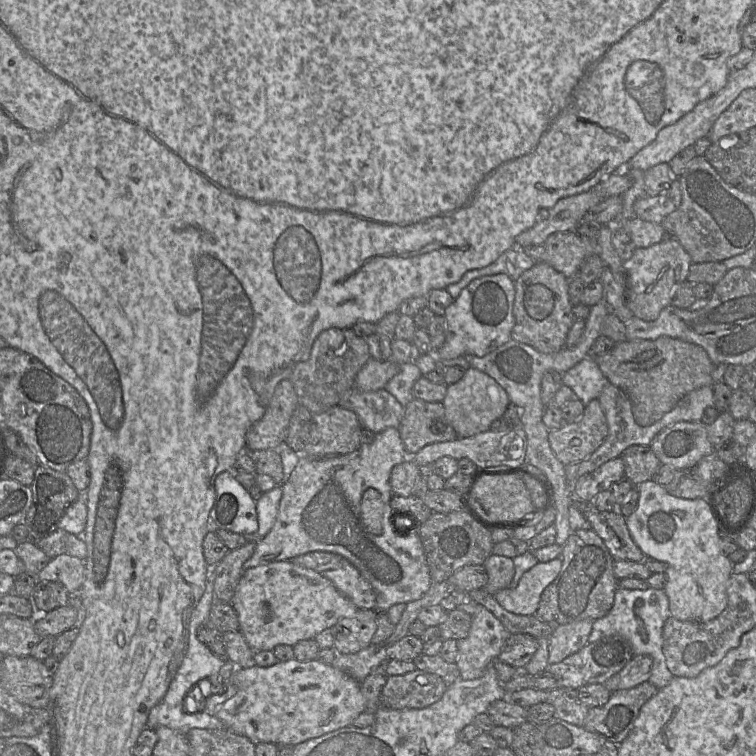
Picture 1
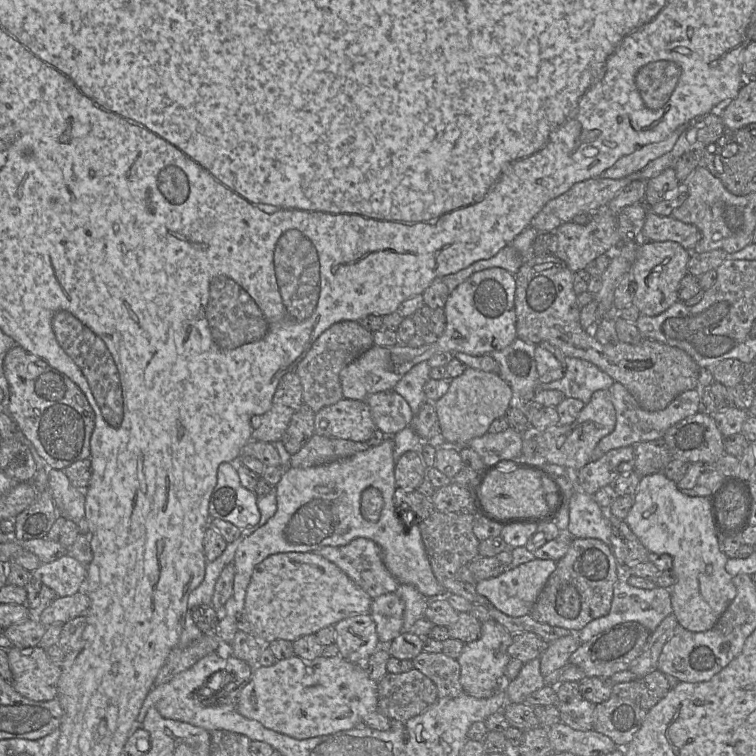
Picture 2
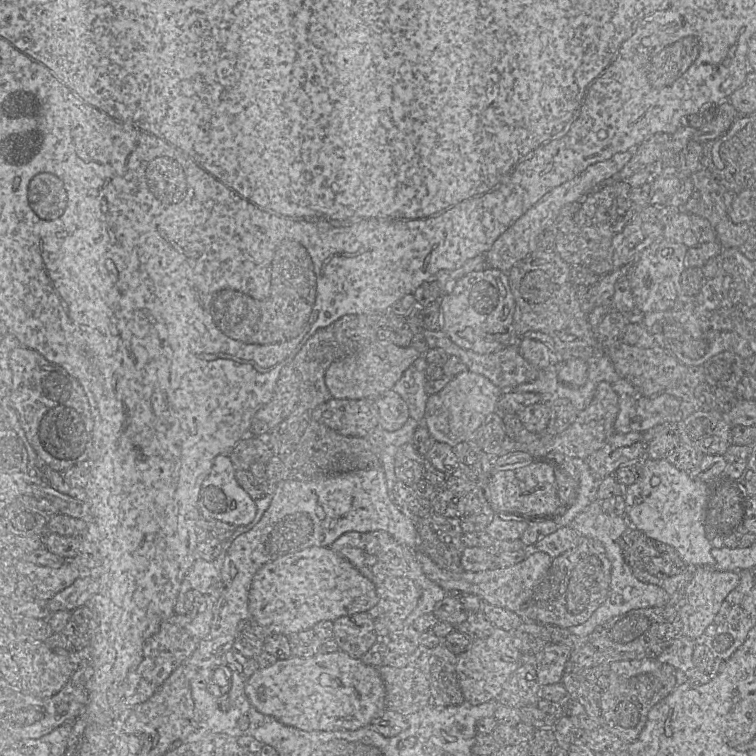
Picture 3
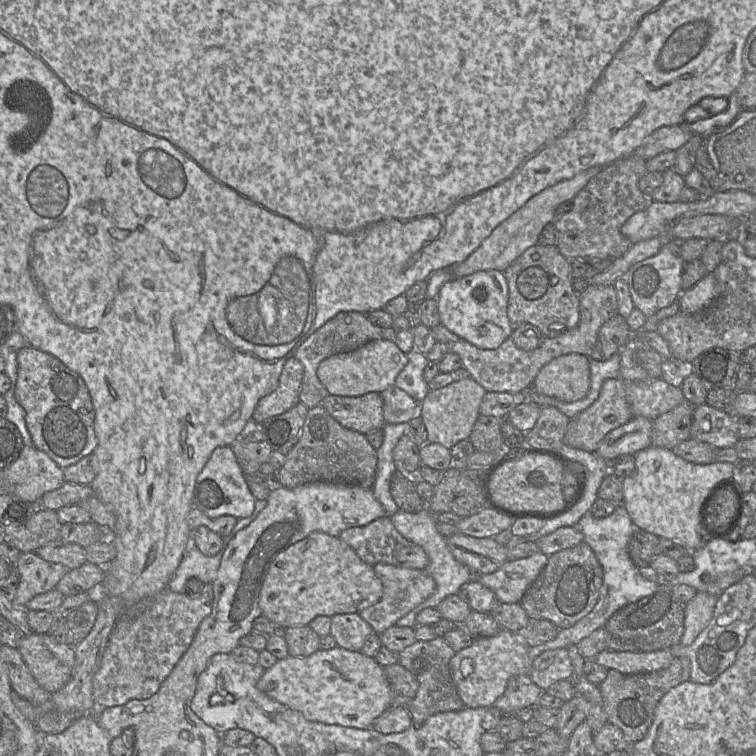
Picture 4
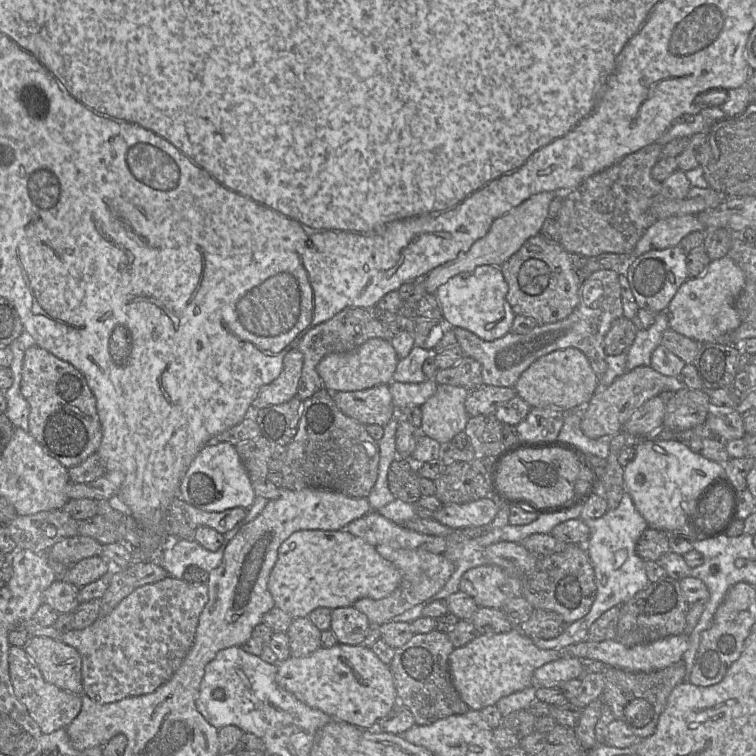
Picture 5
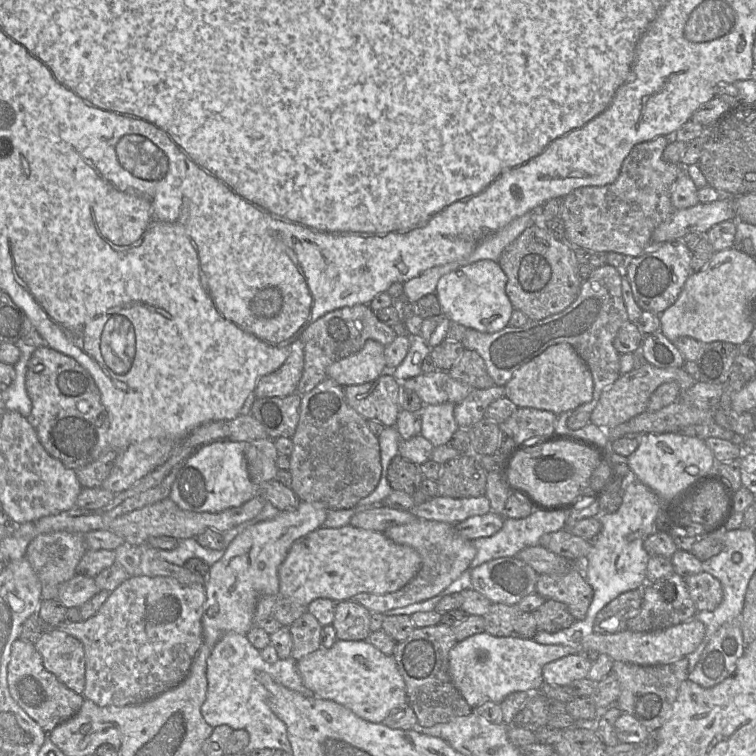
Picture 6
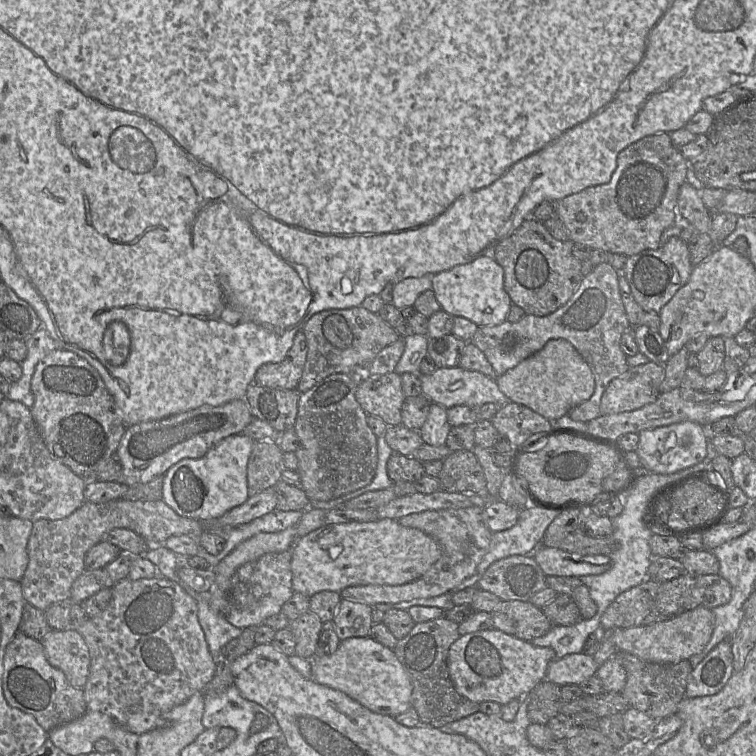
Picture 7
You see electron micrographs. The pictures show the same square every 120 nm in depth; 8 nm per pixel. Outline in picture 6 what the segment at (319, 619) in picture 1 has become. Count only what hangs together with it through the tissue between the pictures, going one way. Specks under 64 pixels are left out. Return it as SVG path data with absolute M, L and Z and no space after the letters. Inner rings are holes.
M350 525L339 528L320 527L294 541L285 560L279 567L279 596L289 598L305 607L318 598L340 602L350 600L359 593L387 594L409 583L421 567L421 557L413 548L388 539L384 533L355 528Z

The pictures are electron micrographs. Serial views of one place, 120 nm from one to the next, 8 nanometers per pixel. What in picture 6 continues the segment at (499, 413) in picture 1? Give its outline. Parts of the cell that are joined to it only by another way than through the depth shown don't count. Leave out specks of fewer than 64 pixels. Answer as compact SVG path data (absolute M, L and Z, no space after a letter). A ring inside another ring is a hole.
M446 402L423 406L420 435L429 440L434 447L448 444L453 433L459 429L454 418L455 405Z

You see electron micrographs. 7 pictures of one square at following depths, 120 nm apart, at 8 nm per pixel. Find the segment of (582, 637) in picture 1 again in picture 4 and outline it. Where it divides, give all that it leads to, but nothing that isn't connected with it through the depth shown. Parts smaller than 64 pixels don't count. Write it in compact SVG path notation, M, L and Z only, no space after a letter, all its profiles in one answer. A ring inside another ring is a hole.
M567 648L548 650L538 655L532 662L529 676L543 691L559 680L567 680L573 672Z

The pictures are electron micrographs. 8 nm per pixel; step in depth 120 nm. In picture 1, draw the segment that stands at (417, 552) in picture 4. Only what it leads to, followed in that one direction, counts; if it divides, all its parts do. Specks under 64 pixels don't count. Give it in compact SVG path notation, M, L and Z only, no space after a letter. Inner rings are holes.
M312 551L290 561L329 579L358 609L376 608L376 593L373 587L343 556L333 552Z

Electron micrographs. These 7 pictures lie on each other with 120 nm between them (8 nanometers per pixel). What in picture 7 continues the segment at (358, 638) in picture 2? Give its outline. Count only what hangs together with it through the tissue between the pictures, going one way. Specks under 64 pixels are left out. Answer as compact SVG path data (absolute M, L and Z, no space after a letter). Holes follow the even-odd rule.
M341 598L337 612L332 620L340 641L352 637L367 637L373 625L372 607Z

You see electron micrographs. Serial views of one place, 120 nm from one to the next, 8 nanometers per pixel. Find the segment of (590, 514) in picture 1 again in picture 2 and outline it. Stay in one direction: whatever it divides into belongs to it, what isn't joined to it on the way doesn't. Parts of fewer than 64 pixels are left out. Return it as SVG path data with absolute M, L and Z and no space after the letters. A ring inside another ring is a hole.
M608 513L610 522L610 547L619 566L647 562L649 551L633 533L625 520Z

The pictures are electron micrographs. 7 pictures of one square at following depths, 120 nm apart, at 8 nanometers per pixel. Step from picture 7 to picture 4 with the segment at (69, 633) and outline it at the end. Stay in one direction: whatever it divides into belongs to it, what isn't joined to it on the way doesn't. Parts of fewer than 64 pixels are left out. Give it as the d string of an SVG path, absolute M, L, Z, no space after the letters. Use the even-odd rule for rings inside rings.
M31 633L17 649L36 682L47 692L55 693L71 678L75 647L59 643L49 634Z

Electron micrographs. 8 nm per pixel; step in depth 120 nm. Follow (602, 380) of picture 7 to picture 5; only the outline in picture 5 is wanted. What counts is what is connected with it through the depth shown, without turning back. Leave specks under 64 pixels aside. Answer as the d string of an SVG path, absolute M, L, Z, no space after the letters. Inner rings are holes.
M600 269L580 284L579 302L565 319L544 325L536 324L528 333L508 332L493 341L485 341L464 328L453 328L465 356L481 365L484 385L514 388L520 375L537 359L555 350L576 348L588 359L598 382L607 370L604 337L612 323L623 317L619 270Z

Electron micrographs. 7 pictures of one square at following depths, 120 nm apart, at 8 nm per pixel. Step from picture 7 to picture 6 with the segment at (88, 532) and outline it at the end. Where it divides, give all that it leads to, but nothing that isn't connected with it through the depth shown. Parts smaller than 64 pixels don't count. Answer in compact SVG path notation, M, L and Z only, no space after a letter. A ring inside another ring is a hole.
M60 531L38 535L29 542L25 558L41 582L42 601L57 600L60 585L76 575L76 567L87 551L84 534Z

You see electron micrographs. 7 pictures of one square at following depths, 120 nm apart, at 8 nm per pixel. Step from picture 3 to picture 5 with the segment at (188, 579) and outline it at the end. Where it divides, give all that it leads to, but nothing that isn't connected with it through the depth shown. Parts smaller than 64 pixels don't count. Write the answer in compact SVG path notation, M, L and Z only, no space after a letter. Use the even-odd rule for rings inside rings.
M166 540L163 542L159 564L168 572L169 576L177 579L183 578L184 570L190 566L199 566L206 572L217 568L223 557L223 548L217 551L209 551L190 540Z

